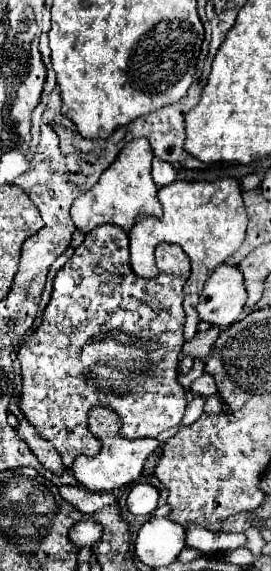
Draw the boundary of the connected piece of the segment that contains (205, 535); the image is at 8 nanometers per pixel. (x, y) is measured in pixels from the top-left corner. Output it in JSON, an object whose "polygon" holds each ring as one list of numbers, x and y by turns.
{"polygon":[[189,524,187,528,187,546,197,548,205,554,213,552,225,552,233,548,243,548,245,546,245,534,215,534,199,524]]}

